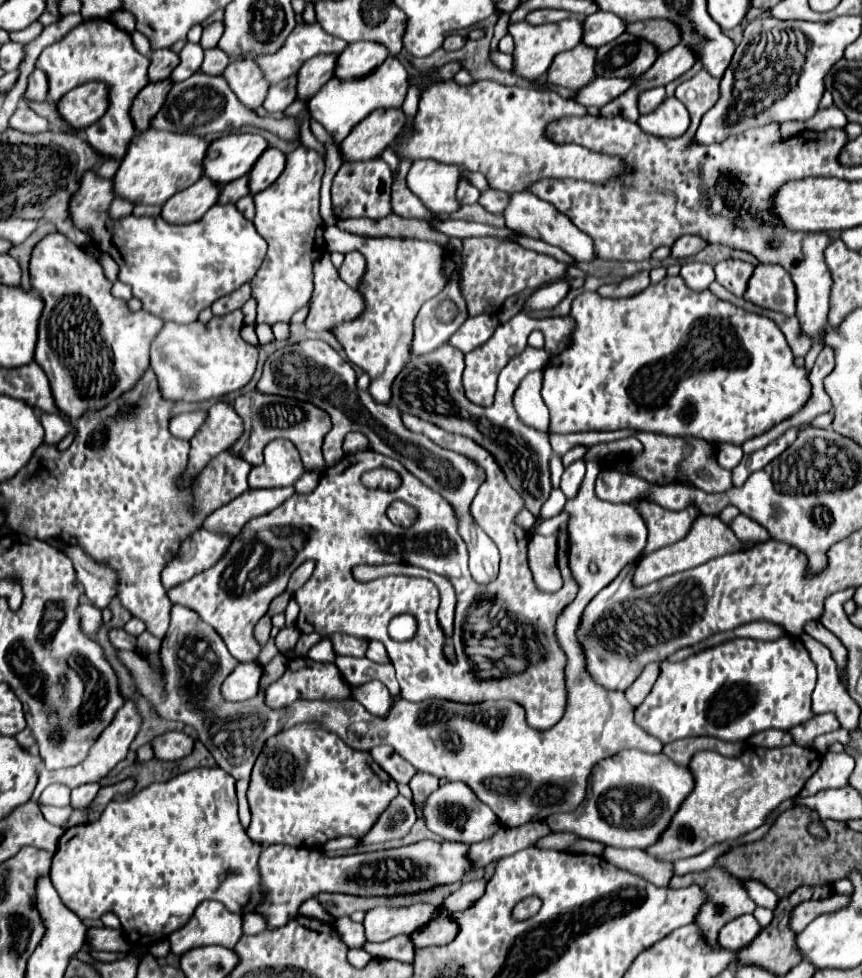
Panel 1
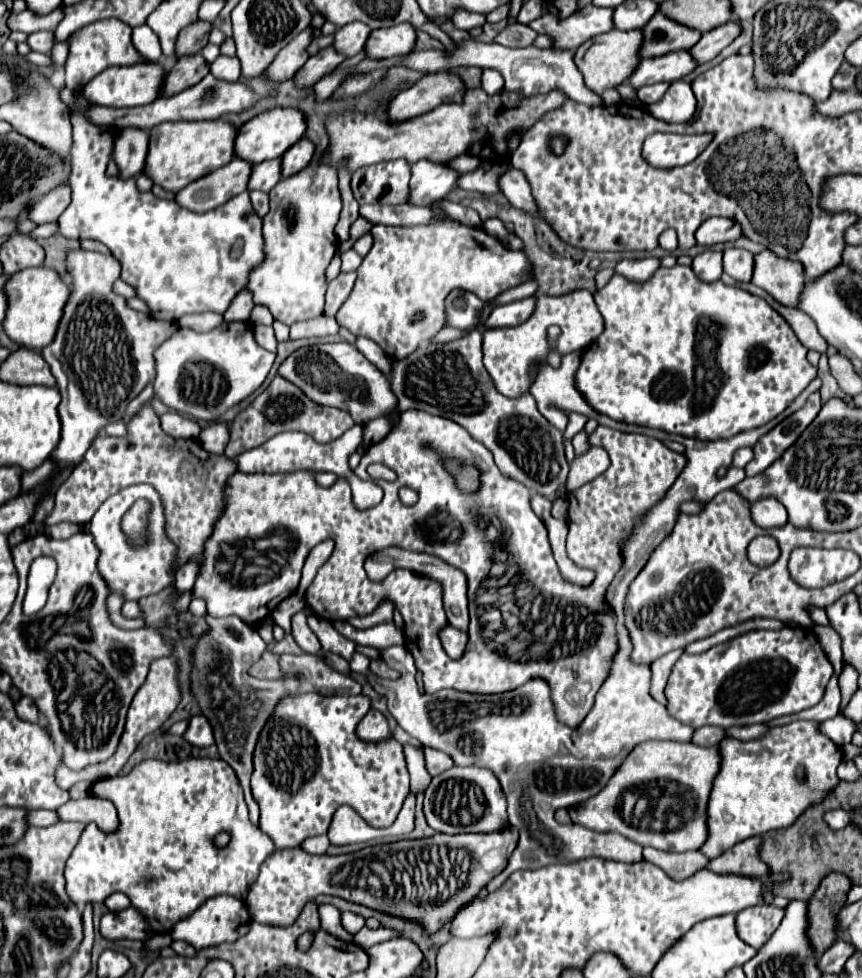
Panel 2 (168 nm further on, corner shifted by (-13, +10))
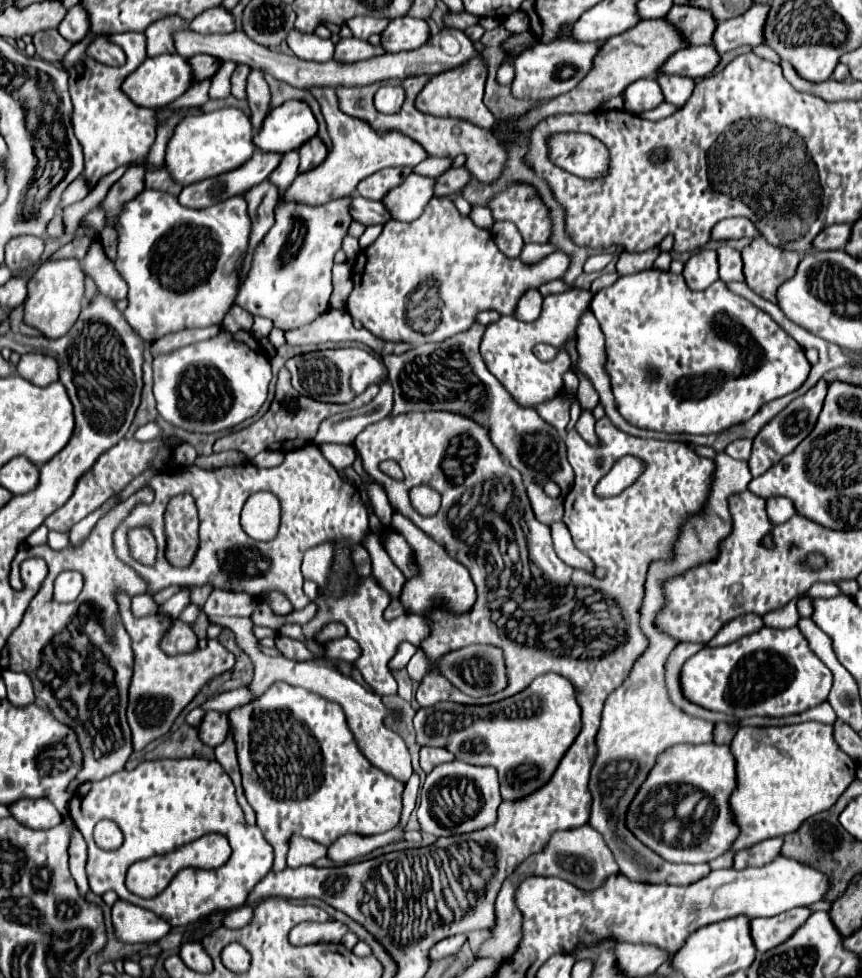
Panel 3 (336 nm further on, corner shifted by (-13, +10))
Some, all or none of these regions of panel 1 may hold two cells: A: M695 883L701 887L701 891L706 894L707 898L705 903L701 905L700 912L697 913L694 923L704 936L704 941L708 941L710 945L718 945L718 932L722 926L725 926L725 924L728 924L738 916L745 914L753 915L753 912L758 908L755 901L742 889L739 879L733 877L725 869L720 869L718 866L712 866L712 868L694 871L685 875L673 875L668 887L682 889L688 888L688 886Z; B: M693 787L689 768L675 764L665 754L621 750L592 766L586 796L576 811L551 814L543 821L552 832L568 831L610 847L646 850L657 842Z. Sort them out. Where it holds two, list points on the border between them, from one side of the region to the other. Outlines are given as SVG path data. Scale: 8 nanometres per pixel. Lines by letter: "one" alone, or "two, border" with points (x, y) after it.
A: one
B: one

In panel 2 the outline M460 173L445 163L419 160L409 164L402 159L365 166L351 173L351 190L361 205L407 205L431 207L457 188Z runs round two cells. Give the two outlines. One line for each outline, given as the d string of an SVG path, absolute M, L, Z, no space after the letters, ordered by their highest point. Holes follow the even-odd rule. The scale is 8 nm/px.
M402 159L365 166L351 173L351 190L361 205L407 205L411 165Z
M419 160L411 164L408 203L413 206L431 207L457 188L460 173L445 163L436 164Z

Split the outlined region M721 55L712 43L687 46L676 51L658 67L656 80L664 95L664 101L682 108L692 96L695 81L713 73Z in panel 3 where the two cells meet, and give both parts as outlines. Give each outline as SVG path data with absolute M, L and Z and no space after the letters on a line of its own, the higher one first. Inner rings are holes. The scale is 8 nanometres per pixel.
M712 43L701 46L687 46L676 51L658 67L658 74L683 76L693 79L706 77L713 73L721 55L716 52Z
M656 75L656 80L664 95L664 101L670 105L682 108L692 96L695 79L683 76Z

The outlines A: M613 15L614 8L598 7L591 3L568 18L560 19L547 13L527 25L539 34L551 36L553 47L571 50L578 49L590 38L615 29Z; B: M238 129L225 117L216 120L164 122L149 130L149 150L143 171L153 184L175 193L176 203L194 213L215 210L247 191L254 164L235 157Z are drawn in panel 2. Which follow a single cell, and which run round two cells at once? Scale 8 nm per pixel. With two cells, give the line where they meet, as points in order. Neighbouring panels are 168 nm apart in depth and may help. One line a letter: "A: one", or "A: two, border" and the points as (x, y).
A: one
B: two, border (235, 157), (224, 165), (194, 179), (175, 193)

